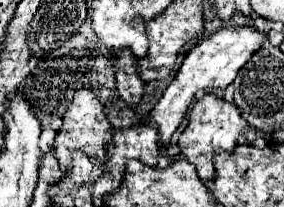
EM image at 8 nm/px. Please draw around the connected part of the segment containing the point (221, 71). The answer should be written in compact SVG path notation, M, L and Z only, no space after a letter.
M249 26L221 28L211 38L201 40L197 46L193 46L187 52L187 58L183 60L175 80L165 88L159 102L153 106L153 110L143 120L143 124L149 124L149 122L157 124L161 146L167 146L167 142L171 142L171 136L179 128L179 124L183 122L183 116L187 114L195 94L199 90L227 88L235 80L237 72L245 66L245 62L261 48L263 40L265 40L265 34L261 34L261 32L257 32L255 28L249 28Z

